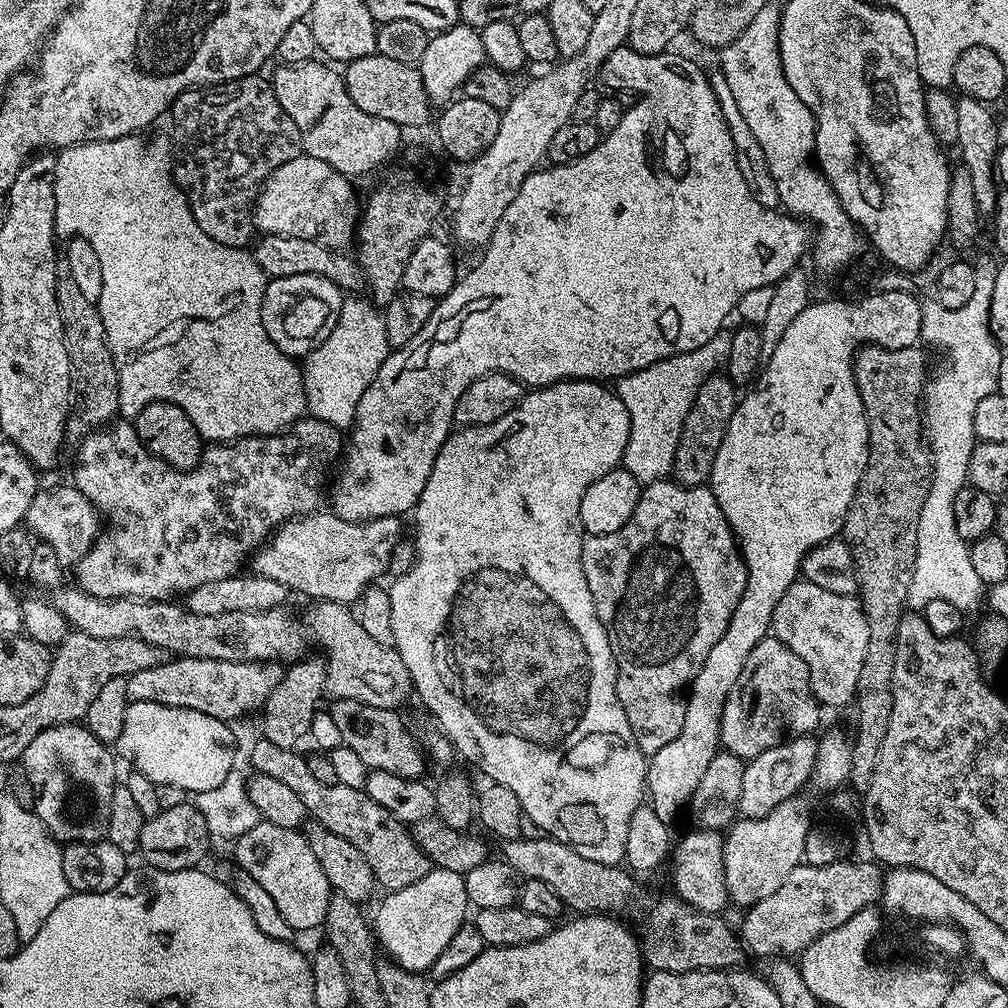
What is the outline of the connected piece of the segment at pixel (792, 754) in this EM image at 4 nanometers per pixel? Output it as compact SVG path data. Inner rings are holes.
M811 735L794 736L783 744L774 746L754 759L747 761L742 774L742 798L739 815L753 820L770 814L776 806L786 802L786 798L797 795L812 777L812 767L816 757L816 740Z

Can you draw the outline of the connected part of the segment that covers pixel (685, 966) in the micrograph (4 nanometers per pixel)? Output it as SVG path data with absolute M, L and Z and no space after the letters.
M667 894L656 900L644 912L644 929L639 929L640 950L644 953L644 963L649 969L658 972L703 972L705 970L732 970L743 956L746 949L740 942L739 935L728 929L728 924L720 914L700 912L689 904L681 902L675 895Z

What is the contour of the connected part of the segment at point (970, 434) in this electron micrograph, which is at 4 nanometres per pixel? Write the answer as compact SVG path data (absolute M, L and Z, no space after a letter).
M988 256L981 258L980 264L975 265L974 298L970 298L966 306L958 306L958 310L946 310L946 306L934 298L925 299L922 303L922 330L919 339L925 340L923 343L929 349L937 348L938 351L945 352L945 356L944 365L937 372L935 369L924 385L922 419L926 443L932 454L932 481L926 502L922 502L922 514L918 514L918 550L914 558L914 574L907 603L907 607L912 610L923 610L930 602L945 600L952 603L961 614L968 614L979 606L980 599L986 592L986 585L980 581L974 565L970 563L969 541L962 539L958 534L958 526L954 526L954 498L958 498L958 490L968 484L970 454L978 443L974 430L974 410L978 410L978 402L994 394L998 386L998 362L1002 348L992 336L990 326L990 302L994 298L997 267L995 259L992 261Z

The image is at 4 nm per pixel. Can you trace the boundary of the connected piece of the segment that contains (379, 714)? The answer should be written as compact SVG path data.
M333 699L331 703L330 711L339 733L342 734L342 744L354 750L369 770L386 770L386 774L398 774L411 780L425 775L425 749L408 733L399 711L370 706L357 700Z

